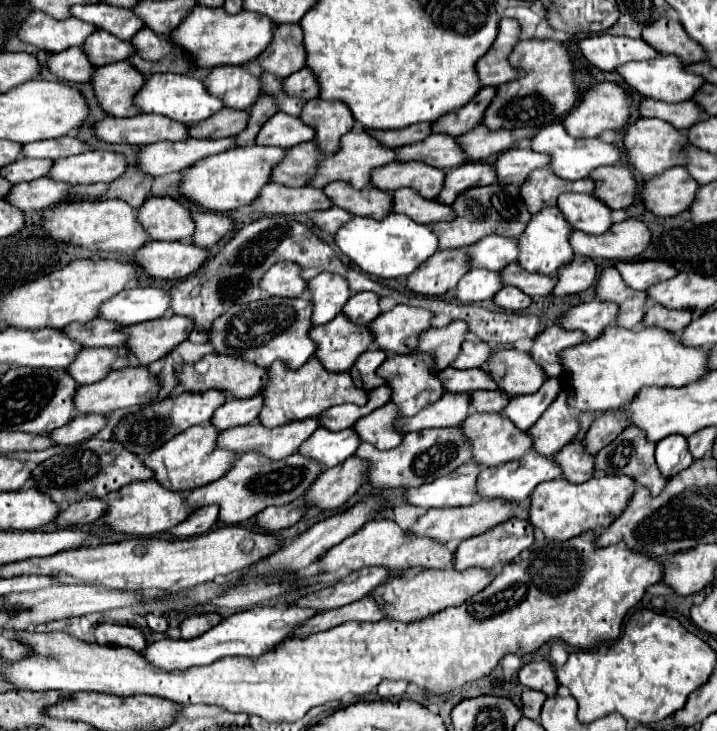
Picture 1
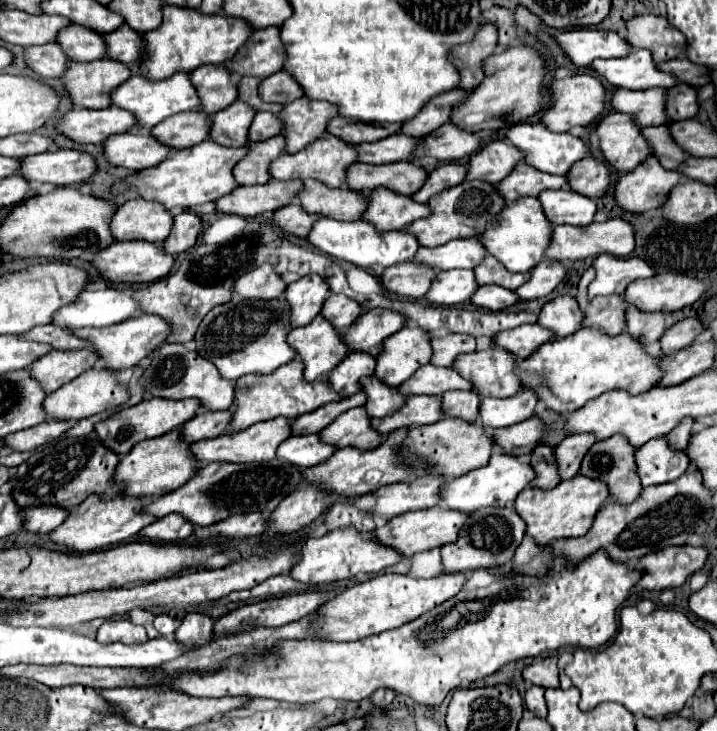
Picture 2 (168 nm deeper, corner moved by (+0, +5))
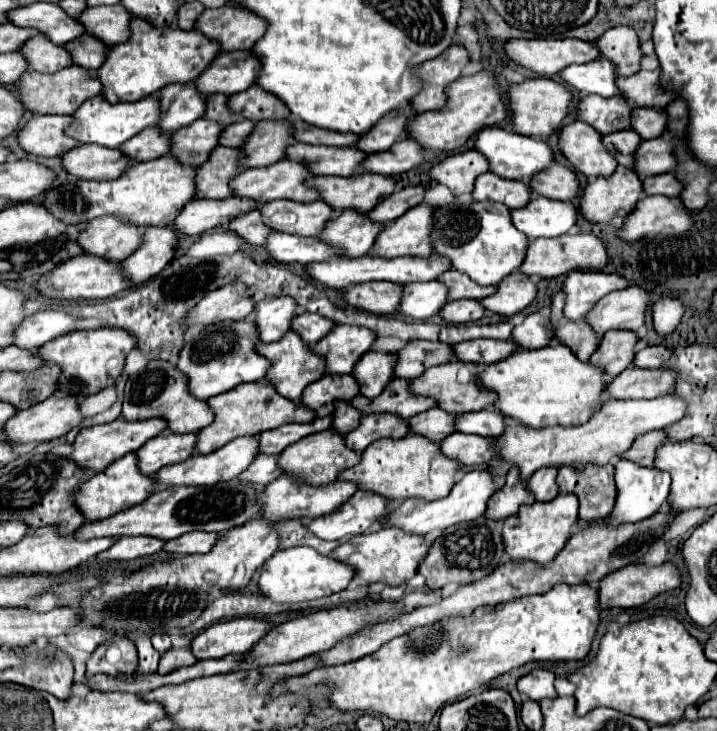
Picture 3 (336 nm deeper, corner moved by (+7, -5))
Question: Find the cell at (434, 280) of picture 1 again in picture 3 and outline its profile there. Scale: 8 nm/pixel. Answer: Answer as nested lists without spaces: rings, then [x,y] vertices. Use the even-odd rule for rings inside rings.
[[[365,282],[345,288],[343,300],[371,314],[393,314],[401,300],[401,286],[393,282]]]

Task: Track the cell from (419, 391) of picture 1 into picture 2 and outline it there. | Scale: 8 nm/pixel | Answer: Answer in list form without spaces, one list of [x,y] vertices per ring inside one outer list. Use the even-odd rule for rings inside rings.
[[[376,376],[362,380],[362,388],[368,394],[366,410],[368,410],[368,416],[372,416],[372,418],[392,416],[394,412],[398,412],[404,406],[404,400],[408,400],[408,396],[404,396],[396,386],[384,384]]]

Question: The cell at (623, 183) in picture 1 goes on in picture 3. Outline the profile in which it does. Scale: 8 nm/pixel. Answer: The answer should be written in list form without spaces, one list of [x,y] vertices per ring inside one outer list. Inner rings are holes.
[[[553,162],[541,174],[535,174],[529,182],[533,194],[541,194],[551,200],[571,200],[579,194],[579,182],[573,170]]]

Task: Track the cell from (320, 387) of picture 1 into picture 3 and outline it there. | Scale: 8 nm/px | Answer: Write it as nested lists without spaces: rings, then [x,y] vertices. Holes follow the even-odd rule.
[[[253,382],[253,384],[241,384],[229,392],[217,394],[207,400],[209,408],[215,412],[215,420],[205,426],[205,430],[197,432],[197,454],[209,454],[217,448],[225,446],[227,442],[239,438],[239,436],[257,436],[265,430],[273,430],[277,426],[289,424],[289,422],[311,422],[315,418],[313,410],[303,408],[299,402],[291,402],[277,394],[277,390],[267,382]]]

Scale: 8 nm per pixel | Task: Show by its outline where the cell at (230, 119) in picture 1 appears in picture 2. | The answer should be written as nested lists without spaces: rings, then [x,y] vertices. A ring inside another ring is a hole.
[[[202,110],[180,112],[152,128],[152,136],[162,144],[184,150],[204,142],[212,128],[212,116]]]

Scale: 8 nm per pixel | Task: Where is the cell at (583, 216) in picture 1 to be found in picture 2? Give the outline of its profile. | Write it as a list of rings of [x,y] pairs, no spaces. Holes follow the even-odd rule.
[[[568,188],[564,190],[546,190],[538,196],[542,202],[546,218],[556,224],[572,224],[572,226],[588,226],[594,222],[596,202]]]

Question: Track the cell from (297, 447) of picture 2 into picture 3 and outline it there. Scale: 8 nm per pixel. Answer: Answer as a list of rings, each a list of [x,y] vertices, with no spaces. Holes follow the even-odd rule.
[[[259,454],[251,466],[247,470],[241,472],[241,476],[237,476],[241,482],[253,482],[255,486],[265,486],[269,482],[273,482],[275,478],[281,476],[281,470],[277,466],[277,456],[265,456]]]

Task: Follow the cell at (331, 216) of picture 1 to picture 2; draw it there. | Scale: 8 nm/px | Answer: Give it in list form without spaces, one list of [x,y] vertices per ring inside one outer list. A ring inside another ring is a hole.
[[[288,204],[286,208],[280,208],[272,214],[272,220],[276,226],[280,226],[282,230],[298,236],[298,238],[306,238],[314,220],[320,220],[322,216],[304,212],[304,208],[300,208],[300,204]]]

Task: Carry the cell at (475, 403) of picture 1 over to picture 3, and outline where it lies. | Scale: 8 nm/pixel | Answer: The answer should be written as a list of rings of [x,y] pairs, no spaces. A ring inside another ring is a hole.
[[[433,408],[433,410],[425,410],[425,414],[417,414],[413,418],[409,418],[409,428],[413,434],[425,436],[433,442],[443,440],[447,434],[455,432],[453,428],[453,418],[451,414],[447,414],[441,408]]]

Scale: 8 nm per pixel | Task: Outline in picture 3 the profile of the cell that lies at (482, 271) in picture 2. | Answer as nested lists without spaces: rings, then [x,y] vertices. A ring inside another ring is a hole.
[[[447,270],[437,278],[439,282],[445,282],[449,286],[449,300],[461,300],[461,298],[485,298],[495,292],[495,286],[479,286],[473,282],[469,276],[457,272],[457,270]]]

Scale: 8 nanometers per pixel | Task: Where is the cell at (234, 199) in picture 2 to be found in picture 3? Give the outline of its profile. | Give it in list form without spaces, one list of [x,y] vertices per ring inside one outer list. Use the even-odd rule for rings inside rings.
[[[223,198],[223,200],[193,200],[175,218],[173,228],[187,236],[201,236],[213,228],[225,226],[229,220],[243,216],[249,210],[261,208],[249,198]]]

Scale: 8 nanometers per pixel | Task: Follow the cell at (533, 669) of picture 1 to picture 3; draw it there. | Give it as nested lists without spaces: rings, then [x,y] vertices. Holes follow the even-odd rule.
[[[537,668],[517,682],[517,690],[537,702],[543,698],[555,698],[557,692],[553,688],[553,680],[555,680],[555,674],[551,670]]]

